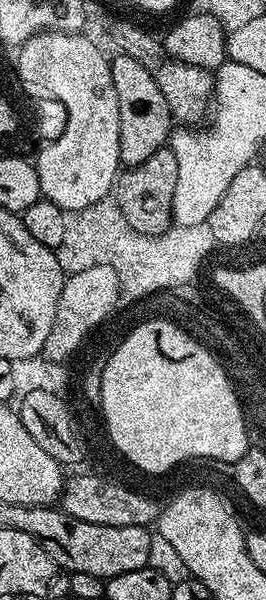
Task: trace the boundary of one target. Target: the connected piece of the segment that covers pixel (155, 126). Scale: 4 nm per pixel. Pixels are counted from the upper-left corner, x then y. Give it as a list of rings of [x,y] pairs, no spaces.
[[[125,55],[110,60],[112,86],[116,86],[116,102],[120,106],[120,161],[133,166],[152,158],[156,150],[167,147],[172,131],[168,101],[160,92],[153,74],[140,61]]]

